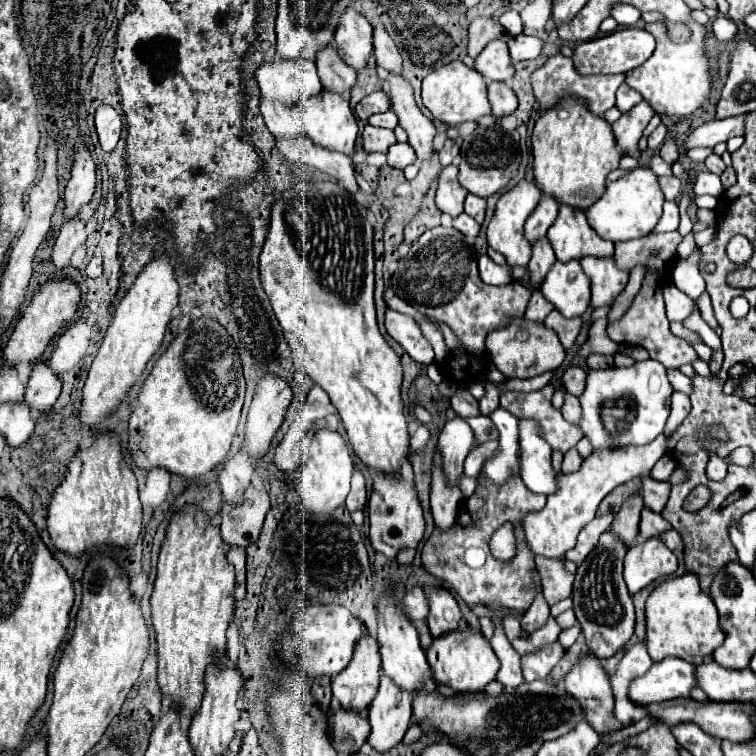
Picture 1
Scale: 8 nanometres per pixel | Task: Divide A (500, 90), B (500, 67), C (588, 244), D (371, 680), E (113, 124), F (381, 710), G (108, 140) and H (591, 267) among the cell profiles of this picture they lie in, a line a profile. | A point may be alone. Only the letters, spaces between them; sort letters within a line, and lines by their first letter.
A
B
C
D
E G
F
H

